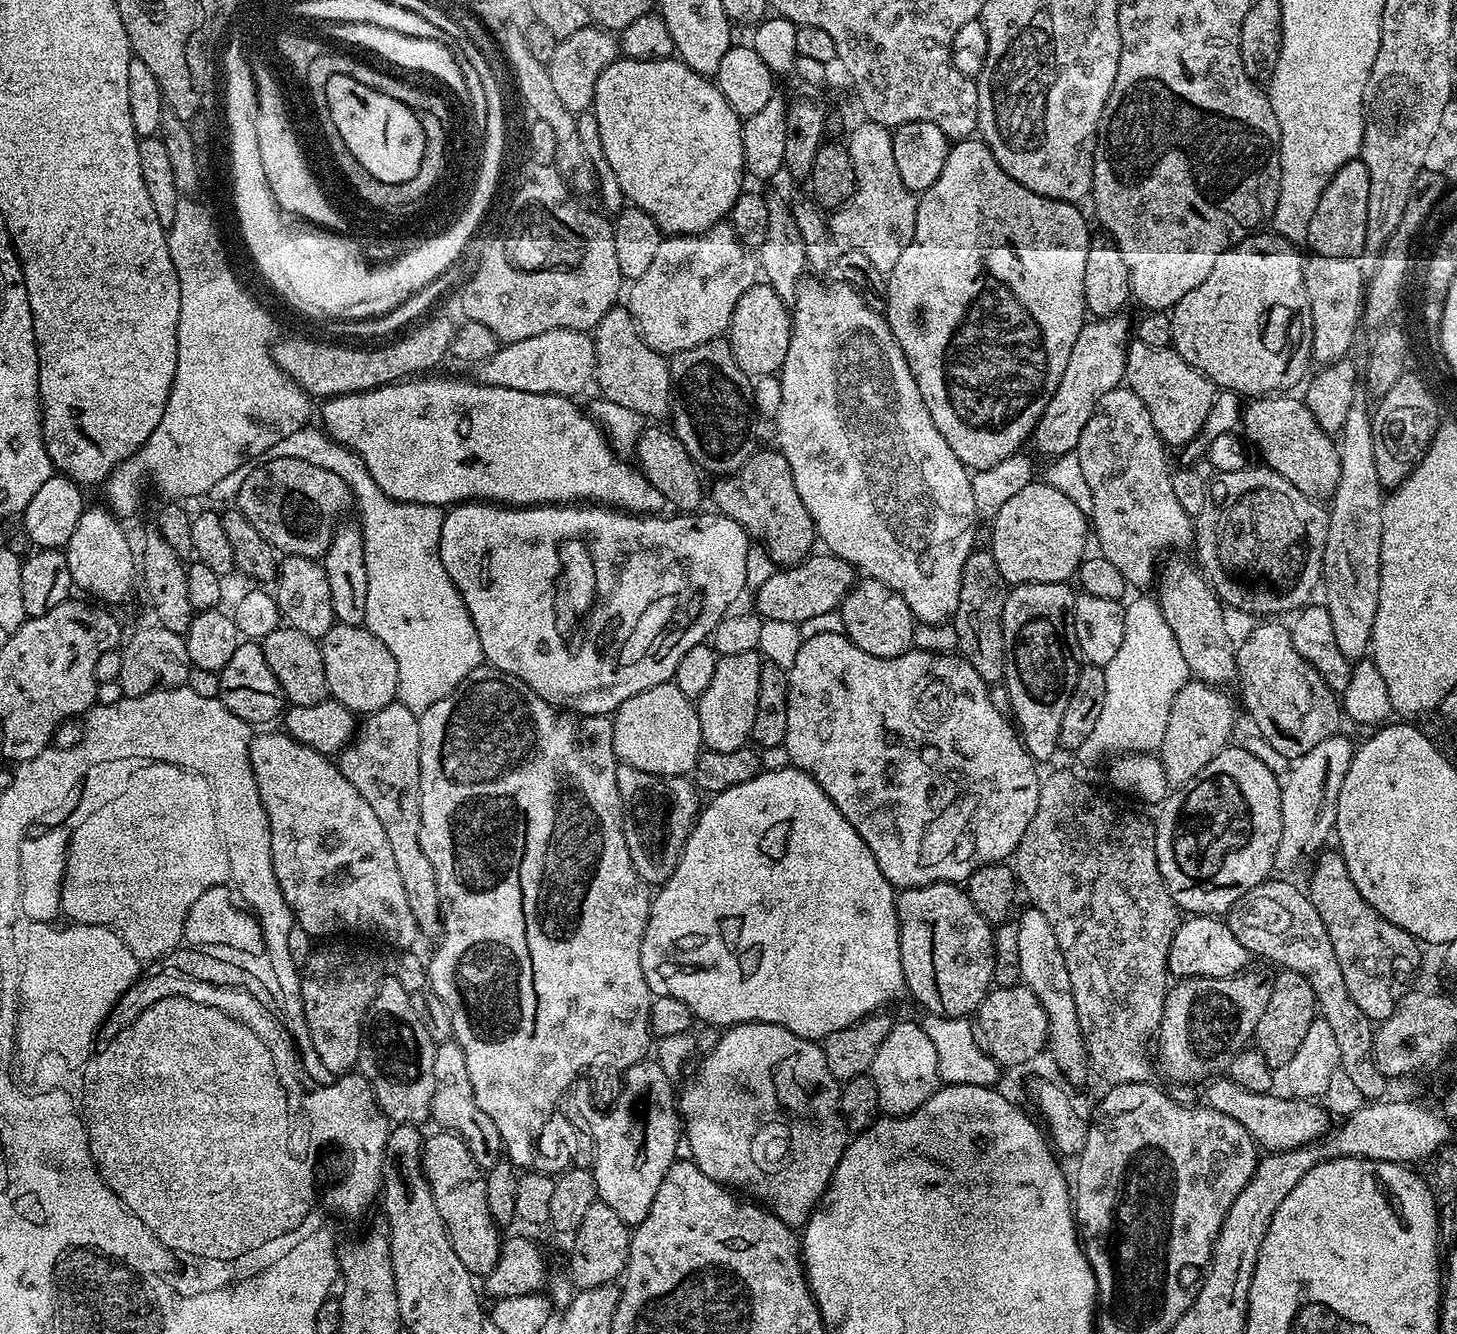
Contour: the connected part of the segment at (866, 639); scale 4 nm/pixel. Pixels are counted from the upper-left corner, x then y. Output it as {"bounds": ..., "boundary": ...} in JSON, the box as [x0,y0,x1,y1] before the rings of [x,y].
{"bounds":[839,578,918,658],"boundary":[[[871,578],[857,579],[846,598],[839,606],[839,614],[844,623],[843,633],[858,650],[874,654],[874,658],[894,658],[913,647],[914,630],[918,625],[910,606],[890,586]]]}

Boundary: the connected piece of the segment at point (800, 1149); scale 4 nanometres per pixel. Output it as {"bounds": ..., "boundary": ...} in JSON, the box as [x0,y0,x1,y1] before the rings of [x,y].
{"bounds":[678,1024,850,1226],"boundary":[[[736,1024],[721,1036],[724,1037],[709,1050],[708,1057],[697,1066],[696,1073],[689,1078],[684,1092],[682,1088],[678,1096],[678,1111],[682,1117],[682,1136],[688,1141],[690,1159],[698,1166],[698,1170],[702,1170],[702,1174],[706,1174],[706,1178],[731,1186],[733,1189],[745,1188],[746,1191],[753,1192],[757,1196],[753,1197],[763,1207],[771,1210],[782,1222],[790,1226],[803,1226],[816,1211],[850,1139],[850,1133],[844,1127],[843,1118],[840,1117],[841,1081],[836,1080],[834,1074],[830,1074],[830,1066],[826,1066],[824,1049],[817,1041],[802,1038],[777,1024]]]}

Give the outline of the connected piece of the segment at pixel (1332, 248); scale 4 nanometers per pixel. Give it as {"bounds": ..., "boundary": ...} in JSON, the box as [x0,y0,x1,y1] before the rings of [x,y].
{"bounds":[1307,158,1370,259],"boundary":[[[1360,158],[1346,162],[1329,178],[1308,227],[1307,243],[1312,244],[1311,251],[1315,255],[1349,259],[1359,257],[1364,252],[1369,193],[1370,175]]]}

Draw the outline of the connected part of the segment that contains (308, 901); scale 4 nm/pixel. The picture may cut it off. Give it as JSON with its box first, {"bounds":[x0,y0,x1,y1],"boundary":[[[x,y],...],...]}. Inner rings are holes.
{"bounds":[250,730,421,950],"boundary":[[[272,730],[261,731],[264,732],[261,736],[260,733],[253,735],[250,749],[252,769],[258,782],[258,794],[262,798],[260,807],[266,810],[266,816],[270,818],[270,850],[274,862],[274,874],[278,886],[290,906],[293,921],[313,938],[328,936],[331,932],[369,932],[372,936],[381,936],[386,943],[393,944],[396,948],[404,948],[400,950],[411,949],[408,947],[415,942],[416,936],[421,935],[421,930],[414,922],[414,913],[410,910],[410,902],[406,902],[406,886],[402,886],[402,877],[398,874],[398,866],[394,863],[394,854],[397,849],[392,845],[393,837],[388,829],[382,826],[382,822],[378,822],[378,818],[370,808],[370,802],[366,802],[366,798],[362,798],[362,794],[358,794],[358,790],[354,790],[354,786],[350,786],[350,782],[346,782],[339,767],[329,757],[323,756],[318,750],[314,750],[302,742],[298,742],[283,730],[268,731]]]}

